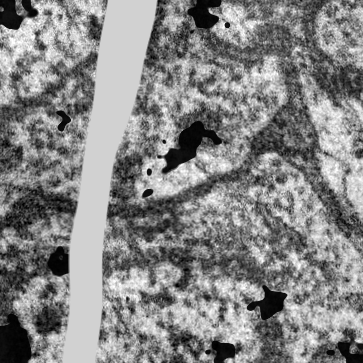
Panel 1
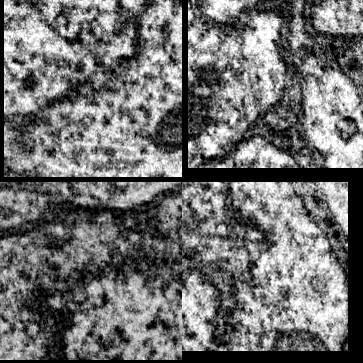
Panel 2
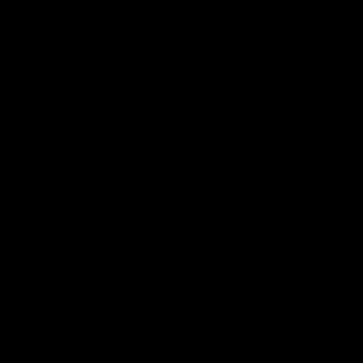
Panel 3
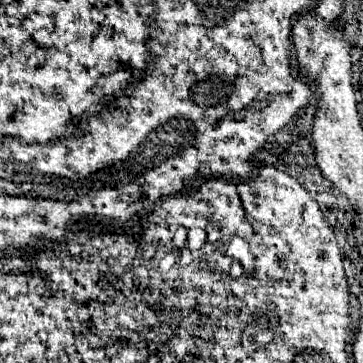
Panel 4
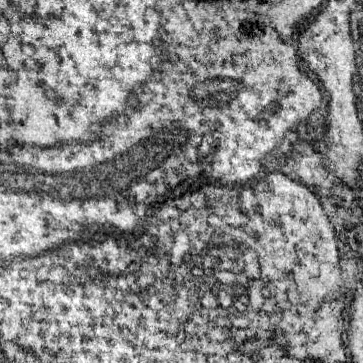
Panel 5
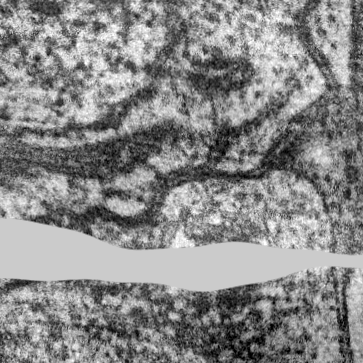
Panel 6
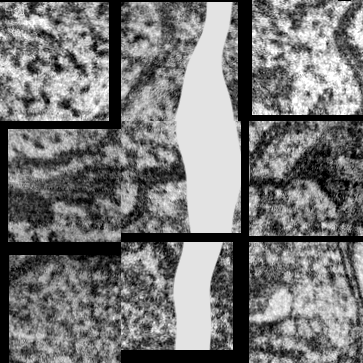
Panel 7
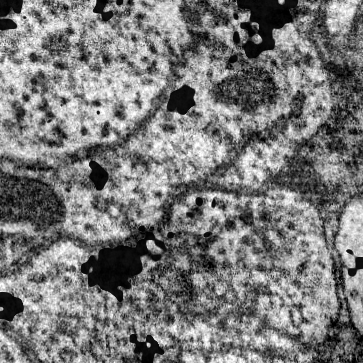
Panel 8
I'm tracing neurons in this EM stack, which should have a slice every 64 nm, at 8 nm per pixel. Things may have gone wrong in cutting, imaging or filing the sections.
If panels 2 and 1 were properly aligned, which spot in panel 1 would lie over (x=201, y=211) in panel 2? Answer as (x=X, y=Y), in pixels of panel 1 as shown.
(x=239, y=226)

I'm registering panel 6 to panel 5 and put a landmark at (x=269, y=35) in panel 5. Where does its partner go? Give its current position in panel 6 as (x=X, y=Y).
(x=269, y=15)

